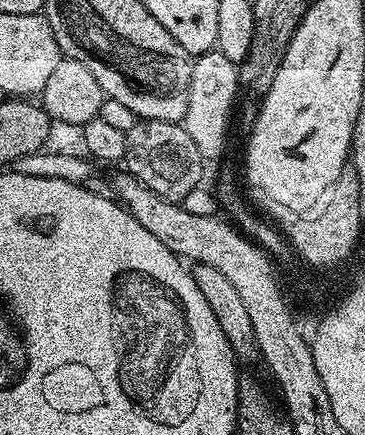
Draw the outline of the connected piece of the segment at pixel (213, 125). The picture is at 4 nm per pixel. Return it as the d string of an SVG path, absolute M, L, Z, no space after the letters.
M211 51L193 58L192 83L188 91L188 111L184 122L196 151L204 159L218 157L226 149L226 133L231 132L230 115L234 112L234 100L238 94L238 65L222 53Z

